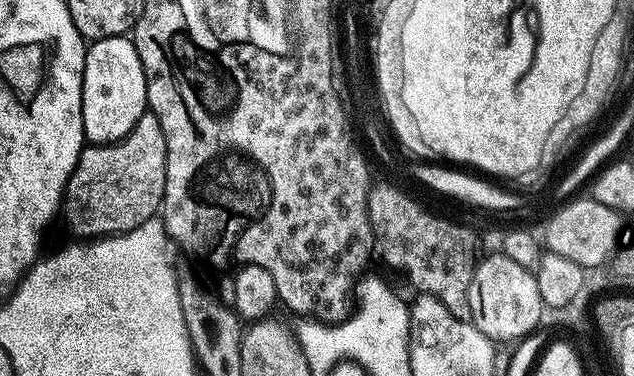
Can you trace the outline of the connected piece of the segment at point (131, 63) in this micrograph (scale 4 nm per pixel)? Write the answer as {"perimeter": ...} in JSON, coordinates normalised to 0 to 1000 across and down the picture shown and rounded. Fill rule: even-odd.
{"perimeter":[[[196,93],[148,104],[139,117],[131,184],[131,343],[136,372],[147,386],[177,386],[205,367],[216,338],[216,324],[232,306],[232,205],[219,162],[208,101]]]}

